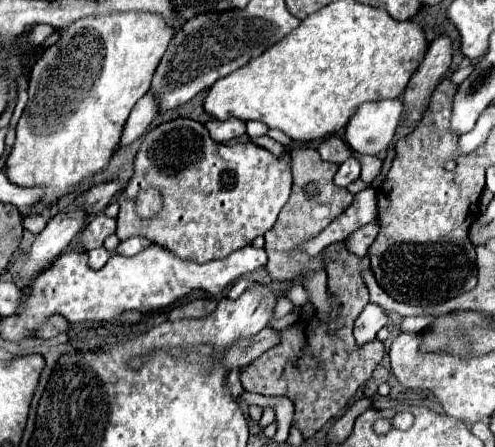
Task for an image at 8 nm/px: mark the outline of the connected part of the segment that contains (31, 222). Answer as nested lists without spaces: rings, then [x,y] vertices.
[[[40,214],[24,216],[24,228],[26,228],[26,230],[38,234],[38,232],[44,230],[44,226],[46,226],[46,218],[44,218],[44,216],[40,216]]]

